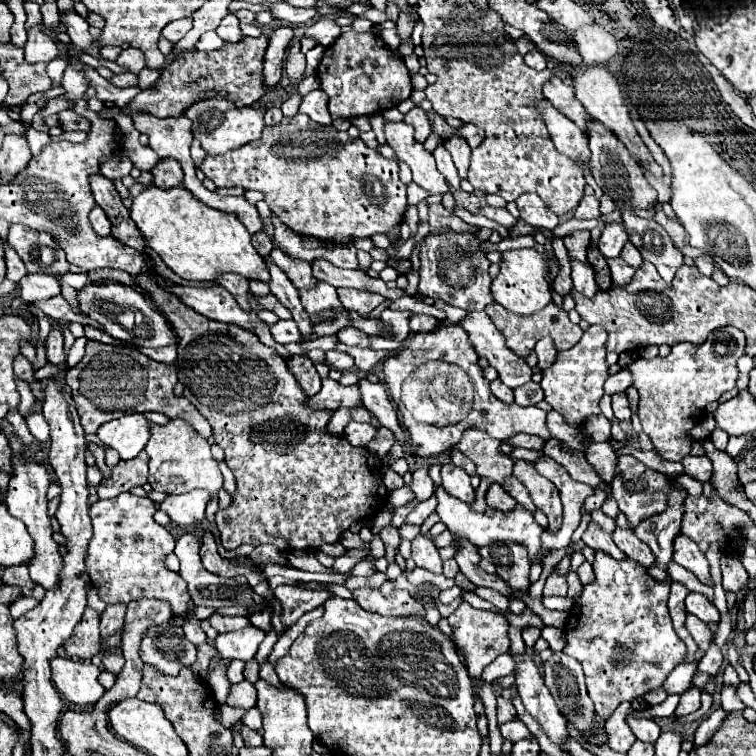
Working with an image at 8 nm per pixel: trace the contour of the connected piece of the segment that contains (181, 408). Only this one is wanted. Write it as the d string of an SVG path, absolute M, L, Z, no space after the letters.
M92 340L86 343L84 359L66 371L66 385L72 389L72 399L86 433L96 433L104 421L118 419L126 413L158 411L172 419L184 417L204 439L208 439L212 435L212 427L194 405L190 405L184 397L174 395L176 383L178 375L174 363L158 363L136 349L122 349Z

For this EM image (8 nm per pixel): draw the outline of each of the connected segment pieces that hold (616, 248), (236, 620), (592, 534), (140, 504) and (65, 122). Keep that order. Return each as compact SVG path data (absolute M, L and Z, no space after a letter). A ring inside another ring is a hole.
M606 223L602 237L598 241L598 249L604 257L618 257L622 247L628 243L628 233L624 229L624 223Z
M214 613L208 621L210 621L210 625L212 625L218 633L244 629L244 627L248 627L248 625L250 625L248 617L224 617L224 615L220 615L220 613Z
M594 521L588 523L588 529L584 531L582 541L584 541L588 547L600 549L600 551L604 551L604 553L608 553L608 555L612 555L612 557L616 557L616 559L624 559L624 557L626 557L624 553L620 553L620 549L616 549L616 543L612 541L610 533L606 533L606 531L604 531L600 525L596 525Z
M132 493L96 501L90 507L94 537L88 545L86 567L92 585L100 589L102 601L130 603L140 597L158 597L170 601L174 615L180 615L180 609L190 601L190 593L184 579L164 567L164 557L174 551L174 537L154 521L154 513L156 505L152 499L136 497Z
M62 111L60 113L60 121L62 121L62 129L64 131L74 131L74 129L84 131L84 133L90 131L90 121L86 117L74 113L74 111Z

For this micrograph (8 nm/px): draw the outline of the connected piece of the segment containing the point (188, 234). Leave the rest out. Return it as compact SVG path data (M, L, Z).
M156 185L144 187L144 191L134 197L130 217L146 239L146 245L162 257L168 269L186 281L212 281L222 273L238 273L246 279L268 283L264 257L252 247L250 233L240 219L204 205L184 185L172 189L160 189Z

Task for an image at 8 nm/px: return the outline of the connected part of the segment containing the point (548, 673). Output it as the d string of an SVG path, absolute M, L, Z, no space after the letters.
M554 653L544 663L544 681L560 713L574 723L580 733L592 733L596 727L596 713L586 693L582 665L564 653Z

